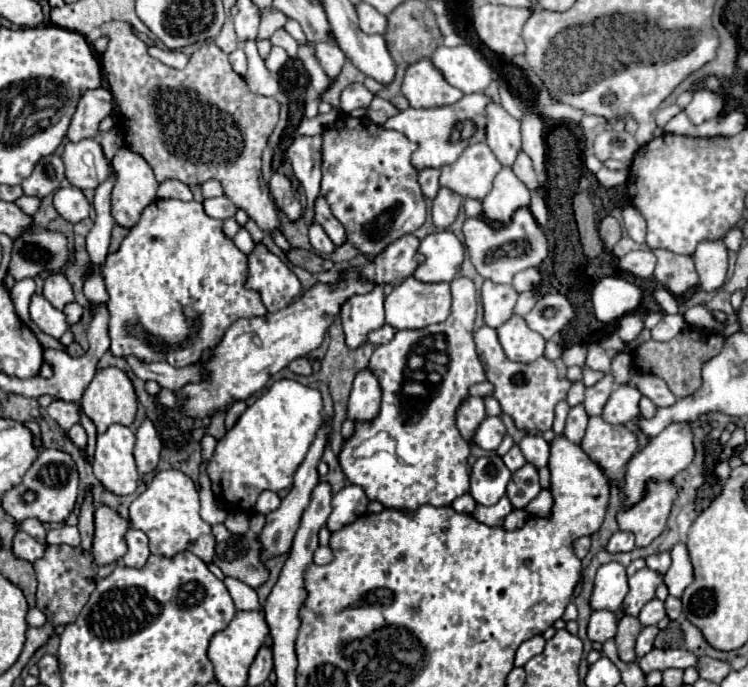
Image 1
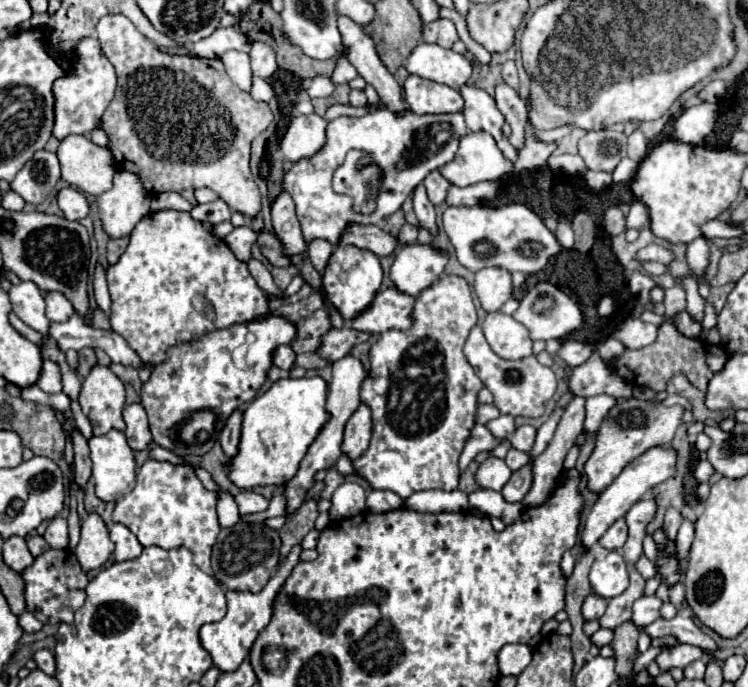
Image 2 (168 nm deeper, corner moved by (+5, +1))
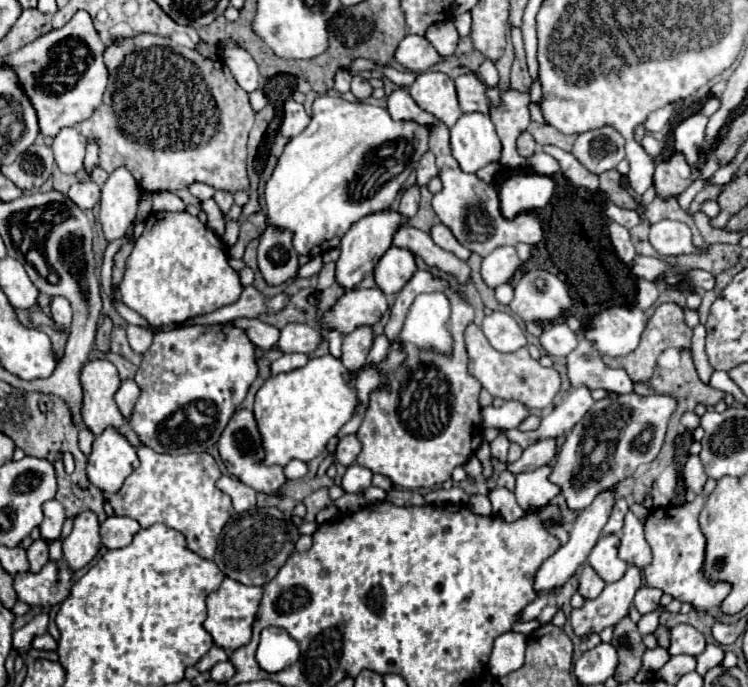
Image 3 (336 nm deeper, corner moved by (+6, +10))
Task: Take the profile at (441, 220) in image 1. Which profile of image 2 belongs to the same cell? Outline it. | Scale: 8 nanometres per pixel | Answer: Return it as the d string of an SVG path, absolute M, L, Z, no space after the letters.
M432 171L432 173L428 173L428 175L424 177L422 185L426 187L428 199L430 199L434 205L444 203L444 199L446 199L446 191L448 191L450 183L448 183L448 179L444 179L444 177L440 175L440 171Z

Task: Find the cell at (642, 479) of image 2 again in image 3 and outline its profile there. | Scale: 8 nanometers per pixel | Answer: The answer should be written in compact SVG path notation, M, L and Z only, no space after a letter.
M609 488L609 490L603 490L601 494L597 494L597 498L595 498L587 508L583 508L583 510L579 512L579 518L577 518L573 530L569 532L569 542L567 542L565 546L561 546L553 556L549 556L549 558L541 564L541 568L539 568L537 576L535 576L535 590L537 590L537 592L547 592L547 590L551 590L551 588L563 586L563 584L575 574L577 566L587 560L591 548L595 546L595 542L597 542L597 538L599 538L603 526L607 524L607 520L609 520L609 516L611 516L613 506L615 506L615 488Z

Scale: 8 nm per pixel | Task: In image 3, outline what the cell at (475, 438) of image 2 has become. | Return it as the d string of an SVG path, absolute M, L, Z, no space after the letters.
M573 388L563 398L555 410L541 420L541 426L533 432L521 432L517 428L513 430L499 430L499 428L487 428L487 442L493 442L497 436L507 436L509 442L517 442L521 448L527 448L529 444L535 444L543 438L559 438L567 434L583 416L589 412L589 408L595 404L589 388Z

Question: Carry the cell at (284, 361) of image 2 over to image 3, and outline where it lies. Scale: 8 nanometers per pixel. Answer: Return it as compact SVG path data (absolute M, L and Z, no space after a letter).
M239 318L239 320L235 320L233 324L239 326L239 328L243 328L243 330L247 332L249 340L251 340L257 348L261 348L261 350L265 350L265 352L267 352L267 350L273 350L275 344L277 344L277 340L279 340L279 330L277 330L275 326L271 326L271 324L261 322L261 320Z

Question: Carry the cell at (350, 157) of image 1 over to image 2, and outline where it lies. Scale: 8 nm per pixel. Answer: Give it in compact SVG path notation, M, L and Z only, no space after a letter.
M352 151L346 155L346 161L334 171L334 191L342 195L350 195L354 199L354 209L362 213L370 213L374 209L374 197L378 193L378 183L382 171L378 167L356 169L360 151Z

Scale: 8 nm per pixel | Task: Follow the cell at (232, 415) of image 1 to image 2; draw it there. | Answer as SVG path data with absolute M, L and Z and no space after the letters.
M234 411L230 415L230 419L226 421L226 427L220 435L220 445L222 445L222 451L224 451L226 457L236 455L236 449L238 449L238 443L240 443L240 425L242 425L242 413Z

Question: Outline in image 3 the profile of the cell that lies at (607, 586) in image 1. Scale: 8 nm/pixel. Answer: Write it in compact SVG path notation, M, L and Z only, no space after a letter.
M609 534L609 536L601 536L595 544L595 548L591 550L587 562L591 564L591 568L607 582L617 582L625 570L627 570L627 562L623 562L617 556L617 548L619 548L619 536Z

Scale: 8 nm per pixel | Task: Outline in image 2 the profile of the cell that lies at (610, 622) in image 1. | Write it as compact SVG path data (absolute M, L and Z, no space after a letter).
M590 593L582 603L582 615L586 621L600 619L604 615L604 611L606 611L606 599L596 593Z

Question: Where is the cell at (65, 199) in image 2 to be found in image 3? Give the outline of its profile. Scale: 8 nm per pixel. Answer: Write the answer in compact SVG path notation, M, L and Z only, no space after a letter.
M77 182L69 188L67 196L81 208L81 210L89 210L99 202L99 186L95 182Z

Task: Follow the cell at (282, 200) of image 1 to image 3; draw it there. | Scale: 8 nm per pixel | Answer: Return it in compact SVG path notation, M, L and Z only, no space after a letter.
M267 224L267 230L259 240L257 262L263 272L263 278L271 286L295 278L299 264L297 252L293 248L293 234L285 228Z

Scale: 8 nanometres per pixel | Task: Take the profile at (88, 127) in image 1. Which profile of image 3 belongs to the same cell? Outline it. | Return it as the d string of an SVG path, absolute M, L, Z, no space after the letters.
M79 10L63 28L49 32L3 58L7 64L15 64L19 80L23 80L23 88L27 88L27 96L31 96L31 102L39 112L41 134L57 136L61 128L87 120L101 104L109 82L103 48L105 44L95 32L89 14Z

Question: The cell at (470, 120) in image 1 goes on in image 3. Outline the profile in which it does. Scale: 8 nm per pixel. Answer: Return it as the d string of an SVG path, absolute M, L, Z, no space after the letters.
M317 96L313 102L311 124L285 146L273 176L265 186L267 220L275 226L293 232L293 246L297 254L317 256L331 248L337 248L345 232L363 216L385 212L409 178L411 170L419 164L421 156L429 150L431 126L417 124L413 120L393 120L387 108L367 102L347 102L341 96Z

